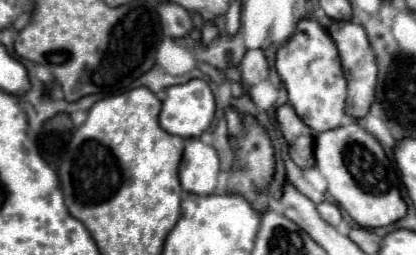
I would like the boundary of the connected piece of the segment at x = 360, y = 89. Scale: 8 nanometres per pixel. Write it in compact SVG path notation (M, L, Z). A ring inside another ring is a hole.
M335 20L329 26L329 34L335 40L341 56L341 64L345 70L345 78L349 84L349 96L347 96L347 114L353 118L361 118L369 112L369 106L373 102L375 94L375 80L377 80L377 64L375 64L375 54L371 50L371 44L367 40L365 28L357 22L345 22L345 20Z

